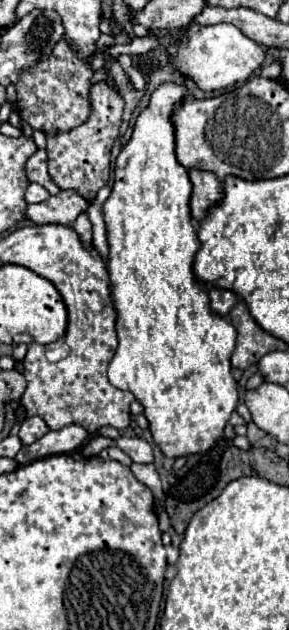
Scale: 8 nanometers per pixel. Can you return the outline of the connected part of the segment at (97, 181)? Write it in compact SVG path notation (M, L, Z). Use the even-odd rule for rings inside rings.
M97 82L91 88L89 100L93 104L89 122L81 124L73 132L59 132L57 136L47 136L47 158L53 164L49 176L61 190L77 190L87 200L93 200L97 190L103 188L109 180L111 148L119 138L123 98L107 82Z

